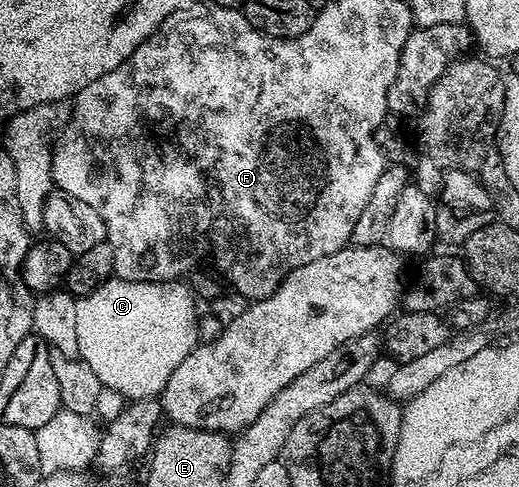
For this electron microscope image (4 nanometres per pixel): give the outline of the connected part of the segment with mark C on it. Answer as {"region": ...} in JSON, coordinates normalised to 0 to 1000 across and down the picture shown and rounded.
{"region":[[[214,567],[191,591],[150,614],[146,624],[146,682],[154,719],[150,733],[181,758],[195,789],[208,803],[214,799],[241,813],[245,821],[308,811],[337,756],[382,708],[383,637],[376,632],[378,610],[370,593],[366,589],[362,593],[356,583],[345,575],[241,577]]]}

